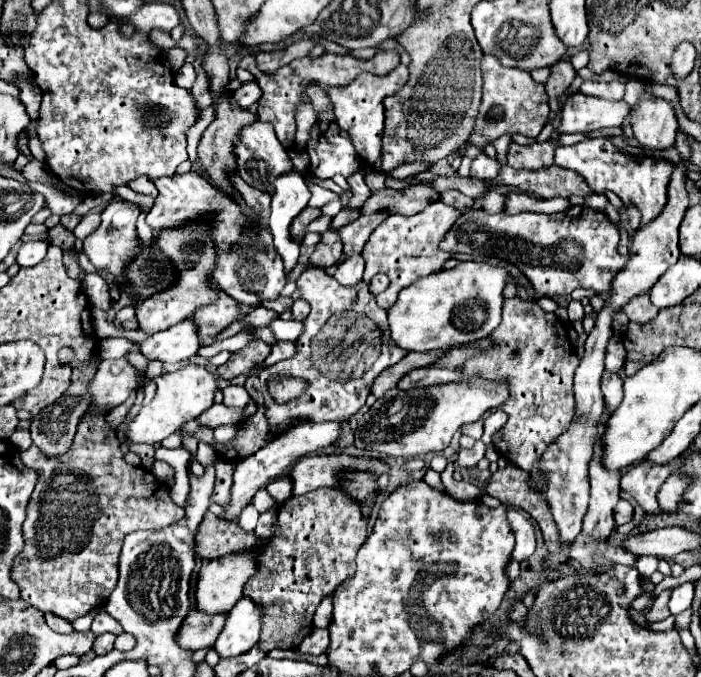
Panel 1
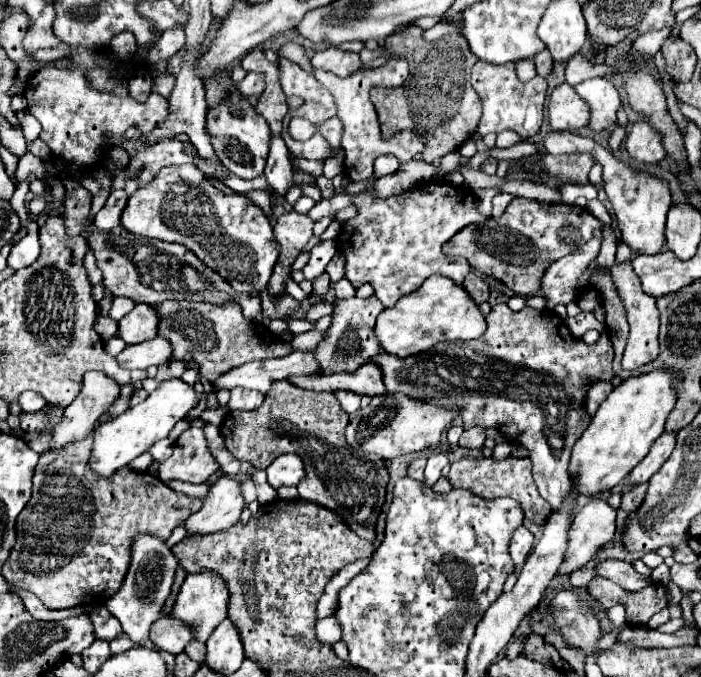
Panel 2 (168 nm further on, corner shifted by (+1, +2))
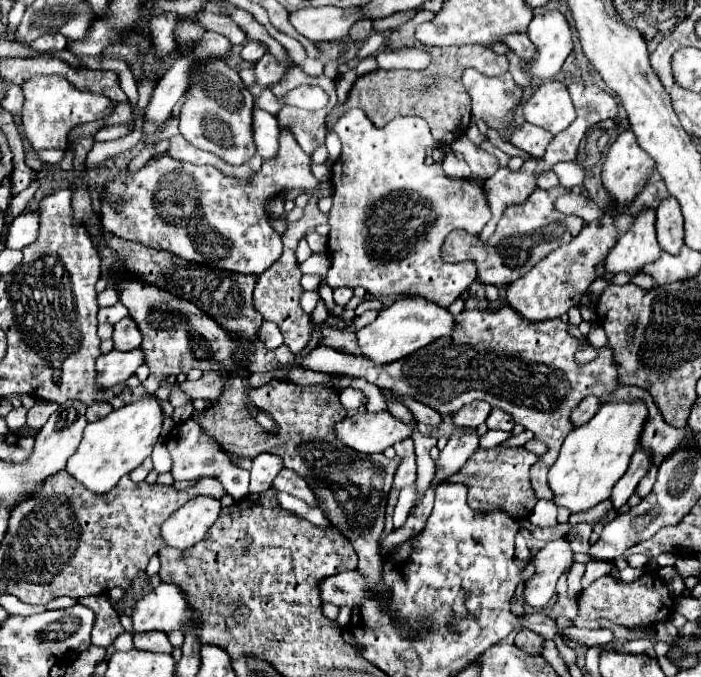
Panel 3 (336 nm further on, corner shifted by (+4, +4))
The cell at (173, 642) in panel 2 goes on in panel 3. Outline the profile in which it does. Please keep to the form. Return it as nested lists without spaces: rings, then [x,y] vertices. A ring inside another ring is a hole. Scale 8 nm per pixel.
[[[143,632],[143,634],[135,634],[133,636],[133,646],[145,652],[171,652],[173,646],[167,640],[165,632]]]

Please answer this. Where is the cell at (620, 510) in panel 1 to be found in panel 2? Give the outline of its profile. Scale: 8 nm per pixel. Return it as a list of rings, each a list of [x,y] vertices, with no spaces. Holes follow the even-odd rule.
[[[640,484],[636,488],[632,488],[630,492],[622,494],[622,504],[620,504],[620,510],[624,510],[626,514],[632,514],[634,510],[638,510],[638,506],[642,504],[644,500],[644,494],[646,494],[646,484]]]

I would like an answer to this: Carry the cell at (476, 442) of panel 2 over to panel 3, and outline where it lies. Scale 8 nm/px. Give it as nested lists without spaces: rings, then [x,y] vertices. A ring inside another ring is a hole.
[[[471,402],[471,406],[463,406],[459,414],[453,414],[453,422],[455,426],[477,428],[487,420],[489,412],[491,412],[491,406],[487,406],[487,402]]]

